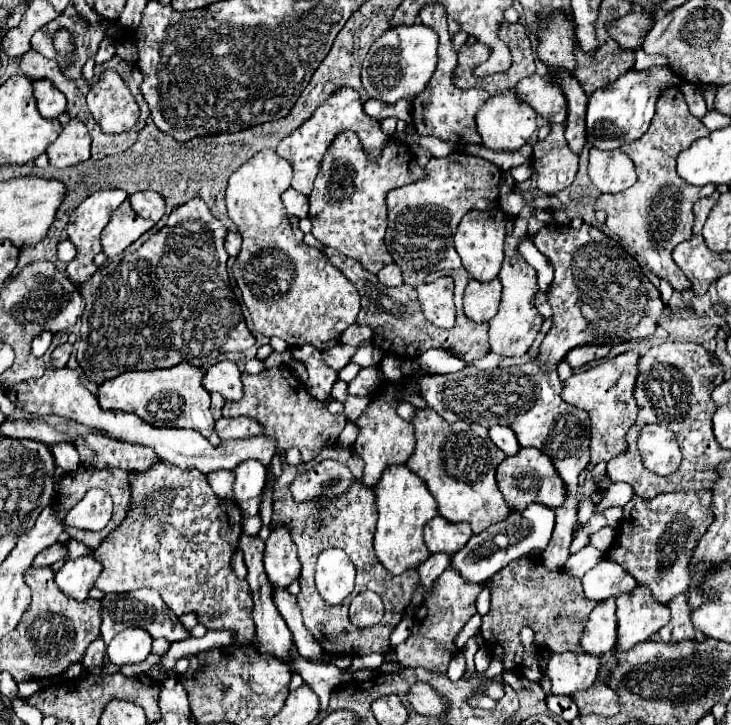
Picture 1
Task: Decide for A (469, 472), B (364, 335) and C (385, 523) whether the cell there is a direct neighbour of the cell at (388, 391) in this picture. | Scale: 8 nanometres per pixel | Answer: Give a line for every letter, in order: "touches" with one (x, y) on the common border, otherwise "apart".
A: touches (415, 442)
B: apart
C: touches (385, 469)

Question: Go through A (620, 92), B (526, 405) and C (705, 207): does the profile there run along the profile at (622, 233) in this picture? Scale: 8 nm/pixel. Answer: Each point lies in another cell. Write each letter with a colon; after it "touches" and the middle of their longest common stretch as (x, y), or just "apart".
A: touches (652, 118)
B: touches (615, 238)
C: touches (693, 209)

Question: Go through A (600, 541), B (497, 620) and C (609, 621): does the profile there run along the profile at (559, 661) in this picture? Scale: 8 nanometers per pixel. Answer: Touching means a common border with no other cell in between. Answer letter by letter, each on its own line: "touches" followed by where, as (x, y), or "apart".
A: apart
B: touches (566, 651)
C: touches (589, 653)

